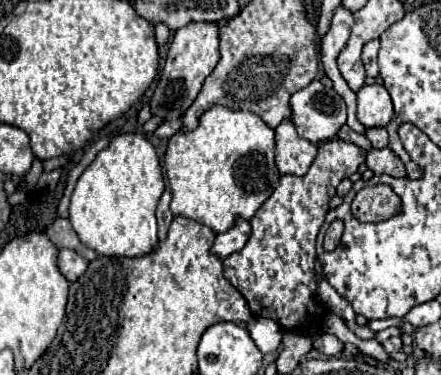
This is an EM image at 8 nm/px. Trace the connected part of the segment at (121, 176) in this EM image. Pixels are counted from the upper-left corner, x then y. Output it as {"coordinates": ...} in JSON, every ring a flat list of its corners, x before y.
{"coordinates":[[141,133,117,135,77,179,69,221,77,237,107,257,143,257,157,245,155,209,165,189,155,147]]}

